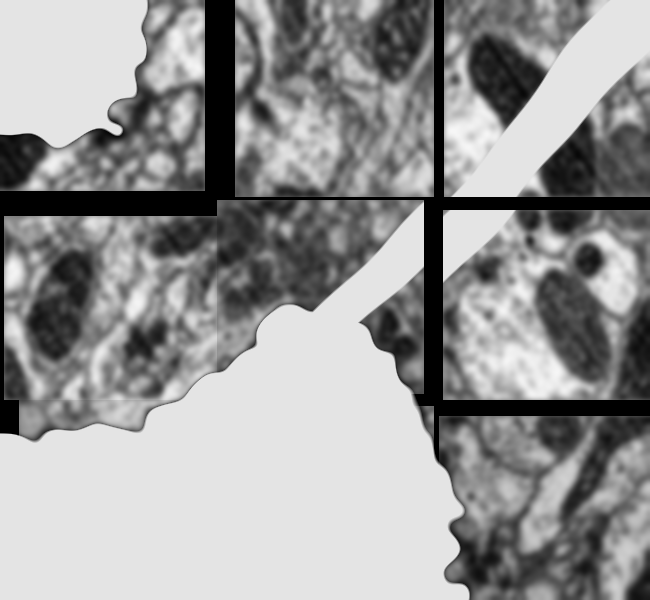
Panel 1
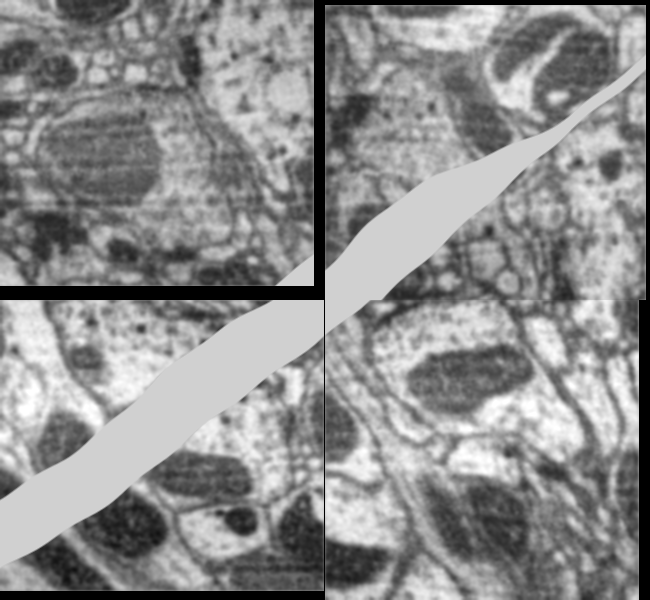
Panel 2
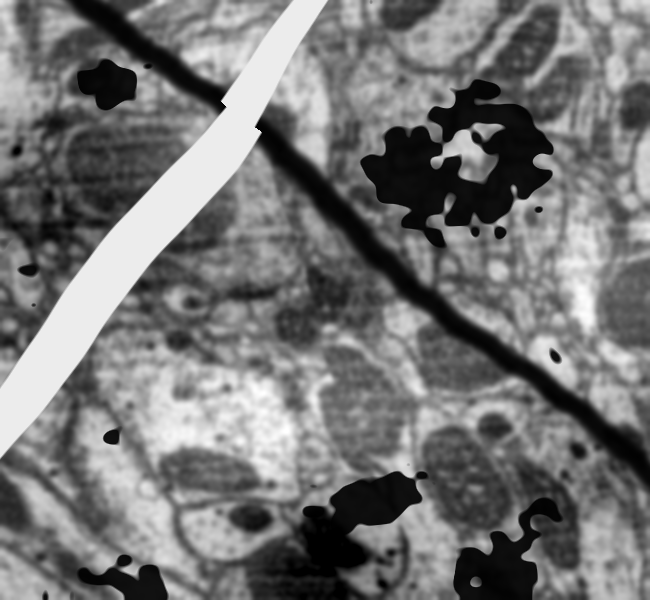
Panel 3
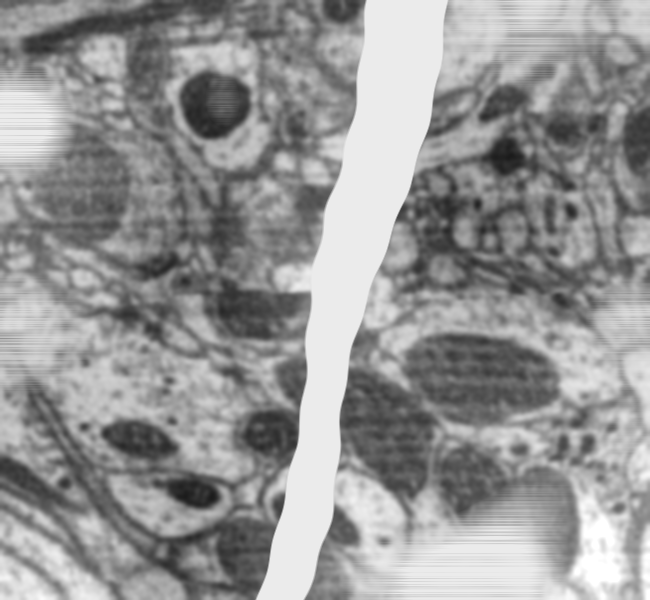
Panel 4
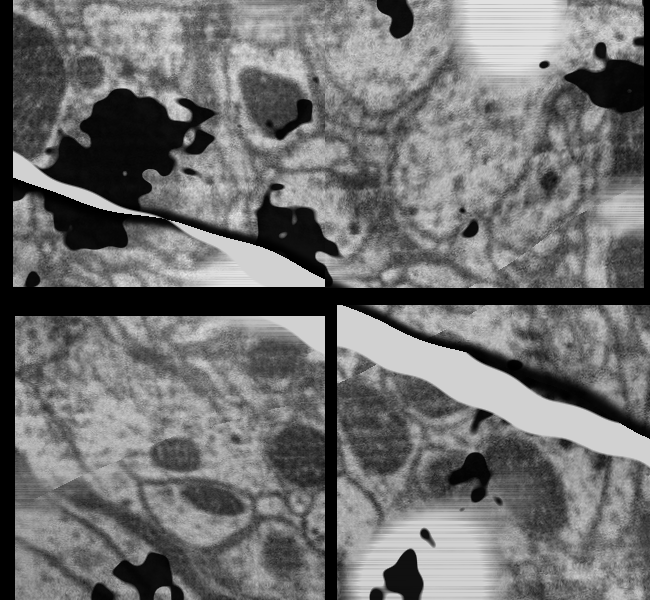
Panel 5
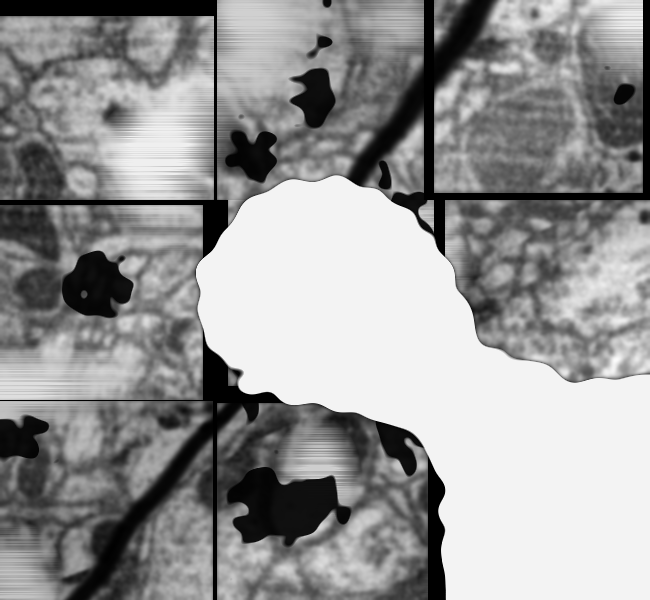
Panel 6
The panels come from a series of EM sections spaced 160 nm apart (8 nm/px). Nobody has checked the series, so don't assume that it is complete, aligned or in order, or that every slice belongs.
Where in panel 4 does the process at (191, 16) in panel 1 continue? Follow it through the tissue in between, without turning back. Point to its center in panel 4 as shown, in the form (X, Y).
(642, 465)

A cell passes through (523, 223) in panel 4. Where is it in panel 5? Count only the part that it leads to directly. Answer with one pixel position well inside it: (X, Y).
(471, 245)

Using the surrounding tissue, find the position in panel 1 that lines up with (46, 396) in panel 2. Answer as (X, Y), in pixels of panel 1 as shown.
(607, 449)

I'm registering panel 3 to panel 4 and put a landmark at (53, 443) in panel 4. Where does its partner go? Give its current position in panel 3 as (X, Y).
(110, 474)

